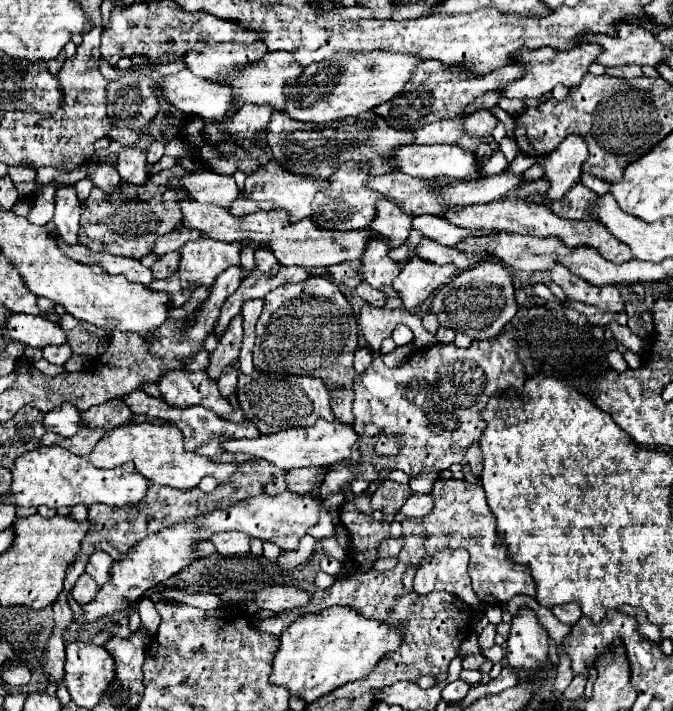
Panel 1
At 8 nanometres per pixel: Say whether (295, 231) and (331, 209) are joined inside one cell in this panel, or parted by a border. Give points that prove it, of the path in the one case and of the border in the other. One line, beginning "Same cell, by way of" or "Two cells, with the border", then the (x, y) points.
Two cells, with the border (310, 217), (320, 228), (329, 231), (365, 230), (367, 227), (369, 227)

